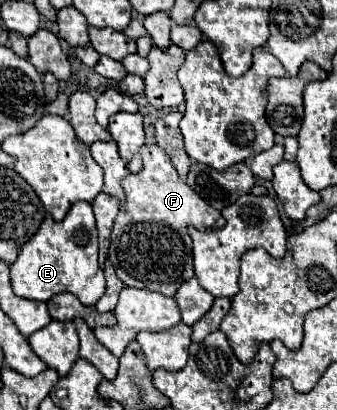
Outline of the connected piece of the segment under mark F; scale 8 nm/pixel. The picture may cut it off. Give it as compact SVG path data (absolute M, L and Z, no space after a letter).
M144 144L140 148L144 168L138 174L126 174L122 178L122 188L126 192L126 200L120 206L120 212L116 216L112 238L110 238L110 250L108 260L116 268L116 276L132 288L146 288L156 290L164 296L174 296L182 282L194 278L194 266L192 266L192 238L188 236L188 226L194 226L198 230L202 228L214 228L222 220L220 210L214 210L214 206L206 204L174 170L168 154L156 146L156 144Z

